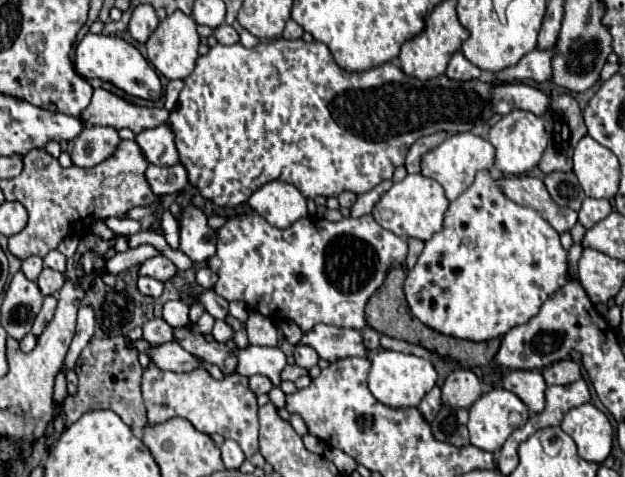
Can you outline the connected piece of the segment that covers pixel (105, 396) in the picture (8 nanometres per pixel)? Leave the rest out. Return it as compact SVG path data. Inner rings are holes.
M109 337L109 339L91 339L89 345L81 351L75 373L79 377L75 397L69 395L63 403L63 411L67 417L67 425L75 423L83 413L97 409L115 411L123 423L131 427L131 431L141 437L143 427L147 425L147 413L141 399L141 375L143 369L137 361L137 353L127 347L125 337Z

